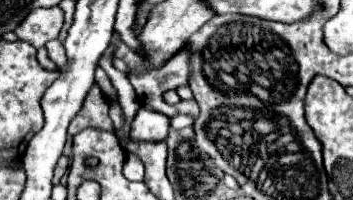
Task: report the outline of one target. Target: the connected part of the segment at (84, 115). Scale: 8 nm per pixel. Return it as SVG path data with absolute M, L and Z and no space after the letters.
M94 84L92 90L90 90L90 94L88 94L86 100L84 100L82 110L80 110L80 112L74 116L74 120L70 122L68 134L74 136L74 134L78 134L80 130L90 128L90 126L98 126L98 128L102 128L102 130L114 130L114 128L112 128L112 120L110 120L110 116L108 116L108 108L110 108L108 100L104 98L104 94L102 94L102 90L98 88L98 84Z

